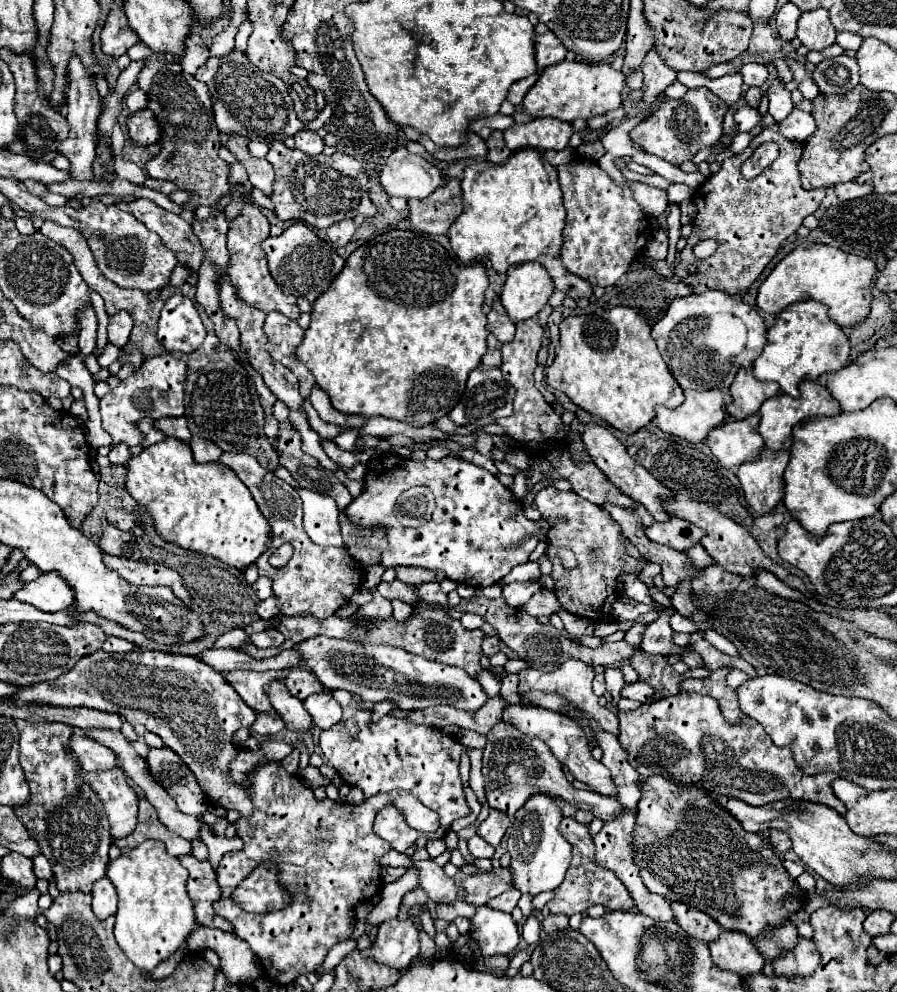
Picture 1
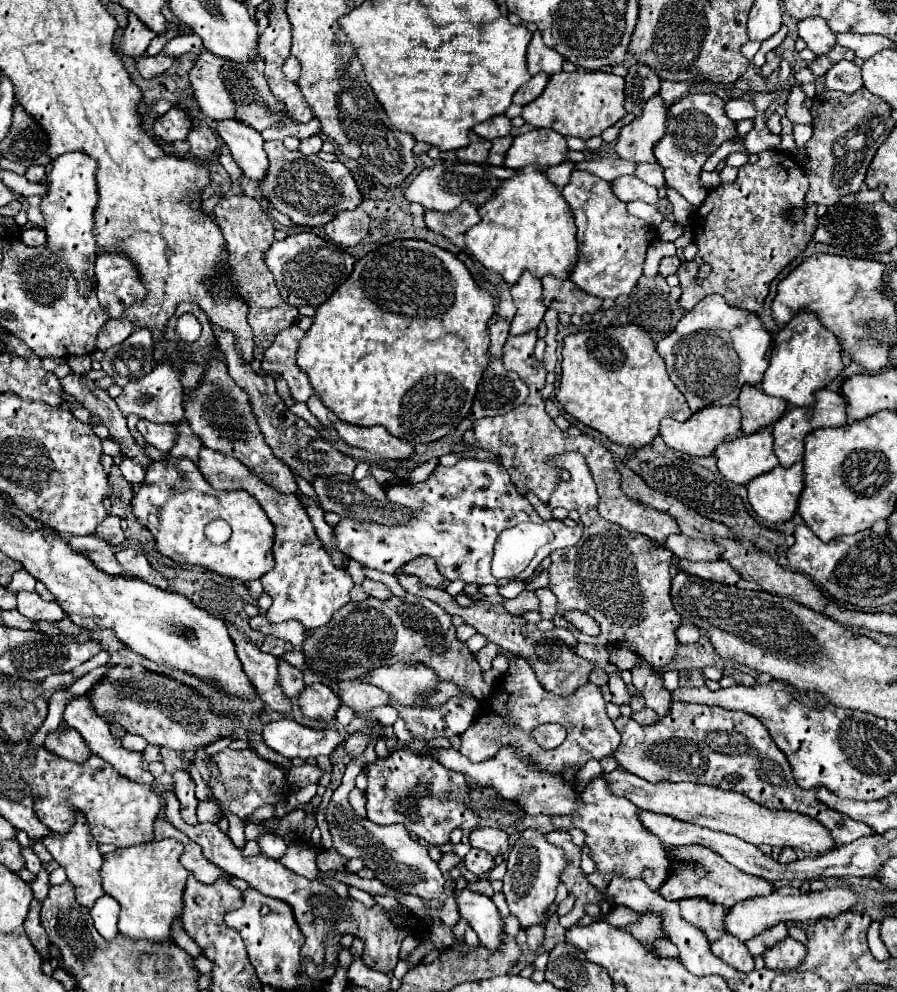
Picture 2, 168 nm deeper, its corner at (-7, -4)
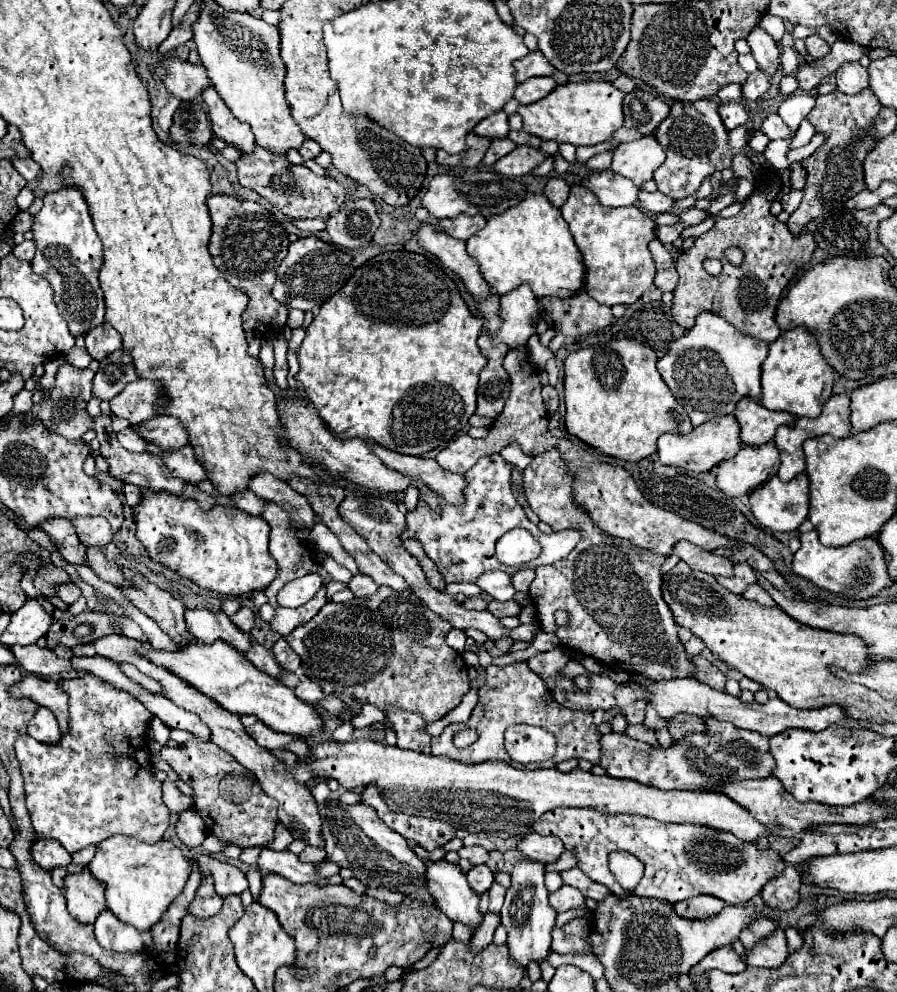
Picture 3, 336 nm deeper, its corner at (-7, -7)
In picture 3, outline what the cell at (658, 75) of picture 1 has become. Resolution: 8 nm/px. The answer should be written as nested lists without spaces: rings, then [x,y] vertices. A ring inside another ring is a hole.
[[[642,137],[632,143],[620,143],[614,149],[612,171],[628,177],[636,187],[652,179],[652,173],[666,161],[666,151],[656,137]]]

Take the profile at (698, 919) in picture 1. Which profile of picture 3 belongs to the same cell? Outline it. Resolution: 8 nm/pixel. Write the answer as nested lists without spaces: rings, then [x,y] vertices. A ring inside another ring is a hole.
[[[700,895],[696,899],[684,899],[680,903],[674,903],[676,913],[684,919],[706,919],[718,915],[724,905],[726,903],[722,899],[716,899],[714,895]]]

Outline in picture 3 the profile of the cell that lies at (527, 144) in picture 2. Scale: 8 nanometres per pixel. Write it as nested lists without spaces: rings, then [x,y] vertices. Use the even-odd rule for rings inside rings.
[[[518,145],[514,151],[510,151],[506,157],[502,157],[494,165],[494,169],[498,173],[508,175],[508,177],[522,177],[522,175],[528,175],[540,163],[544,163],[546,157],[548,155],[542,149],[528,147],[528,145]]]

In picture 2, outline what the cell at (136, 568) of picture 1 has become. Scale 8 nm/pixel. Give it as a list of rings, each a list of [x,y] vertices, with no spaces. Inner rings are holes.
[[[90,534],[90,536],[70,536],[68,544],[72,544],[72,548],[76,548],[76,552],[84,552],[84,556],[88,556],[92,560],[92,564],[96,564],[96,568],[110,572],[110,574],[124,574],[122,566],[118,564],[114,550],[108,542],[104,542],[102,538]]]

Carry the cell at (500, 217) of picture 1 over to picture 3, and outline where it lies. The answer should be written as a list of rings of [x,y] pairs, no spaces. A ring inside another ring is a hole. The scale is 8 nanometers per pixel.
[[[528,193],[508,211],[488,217],[486,227],[466,243],[468,251],[472,251],[480,265],[480,273],[498,295],[512,291],[516,285],[528,283],[536,297],[568,297],[584,285],[586,267],[568,223],[562,219],[560,209],[556,209],[542,193]]]

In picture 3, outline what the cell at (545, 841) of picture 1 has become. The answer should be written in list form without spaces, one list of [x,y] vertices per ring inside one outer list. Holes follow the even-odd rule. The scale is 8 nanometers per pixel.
[[[528,857],[516,861],[510,873],[512,885],[506,891],[506,901],[500,911],[502,925],[508,931],[510,957],[516,959],[516,963],[522,967],[526,967],[530,961],[542,961],[550,953],[550,933],[554,929],[556,911],[552,909],[548,901],[548,889],[544,885],[544,875],[546,875],[546,863],[534,861]]]

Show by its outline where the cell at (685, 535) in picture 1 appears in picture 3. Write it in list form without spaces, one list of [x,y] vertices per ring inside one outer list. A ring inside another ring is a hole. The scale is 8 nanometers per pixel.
[[[688,541],[676,543],[672,553],[678,555],[682,561],[686,561],[696,571],[704,571],[708,575],[732,575],[732,563],[728,557],[714,555],[714,553],[704,551]]]

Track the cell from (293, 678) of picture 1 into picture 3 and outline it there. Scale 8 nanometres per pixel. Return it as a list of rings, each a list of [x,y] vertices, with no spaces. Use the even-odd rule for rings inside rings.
[[[252,641],[252,655],[248,655],[248,661],[256,669],[260,669],[262,673],[266,673],[266,675],[270,675],[274,679],[282,677],[282,667],[276,663],[274,655],[266,647],[262,647],[260,643],[256,643],[256,641]]]

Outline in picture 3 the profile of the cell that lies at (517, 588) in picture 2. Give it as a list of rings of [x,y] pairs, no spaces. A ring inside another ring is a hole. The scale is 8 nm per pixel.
[[[490,571],[490,573],[484,573],[478,581],[476,581],[476,585],[482,589],[482,591],[486,591],[492,599],[496,599],[496,601],[508,601],[508,599],[512,599],[514,597],[514,587],[512,587],[512,583],[510,583],[510,577],[504,573],[504,571]]]

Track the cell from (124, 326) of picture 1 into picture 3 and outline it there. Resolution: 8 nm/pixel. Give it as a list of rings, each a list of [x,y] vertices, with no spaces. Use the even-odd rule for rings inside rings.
[[[102,323],[100,327],[92,329],[88,335],[86,335],[86,349],[88,353],[92,355],[92,359],[104,359],[106,355],[110,355],[112,351],[120,349],[122,347],[122,337],[120,333],[108,325],[108,323]]]

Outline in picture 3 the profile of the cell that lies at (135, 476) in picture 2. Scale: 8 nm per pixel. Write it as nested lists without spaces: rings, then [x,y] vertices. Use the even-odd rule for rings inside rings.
[[[130,483],[124,485],[124,501],[126,501],[130,507],[136,507],[136,505],[140,503],[140,497],[142,497],[142,491],[140,491],[136,485],[130,485]]]

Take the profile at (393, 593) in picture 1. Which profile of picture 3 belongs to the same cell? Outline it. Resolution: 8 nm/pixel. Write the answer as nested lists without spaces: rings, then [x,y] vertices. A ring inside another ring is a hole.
[[[366,575],[352,577],[352,581],[348,583],[348,587],[352,589],[352,593],[356,597],[370,597],[370,595],[374,595],[378,591],[378,585],[370,577],[366,577]]]

